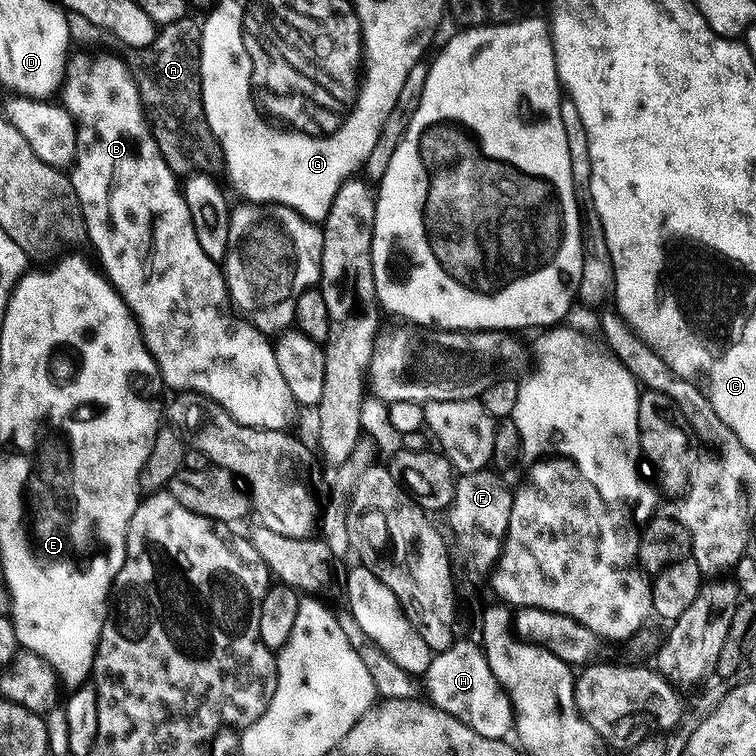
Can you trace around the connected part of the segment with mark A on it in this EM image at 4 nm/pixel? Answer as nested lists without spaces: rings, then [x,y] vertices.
[[[185,18],[163,25],[154,42],[139,49],[135,56],[137,64],[132,64],[130,71],[140,91],[140,103],[144,105],[152,137],[166,158],[166,166],[170,166],[177,178],[221,171],[224,154],[206,122],[200,97],[200,24]]]

